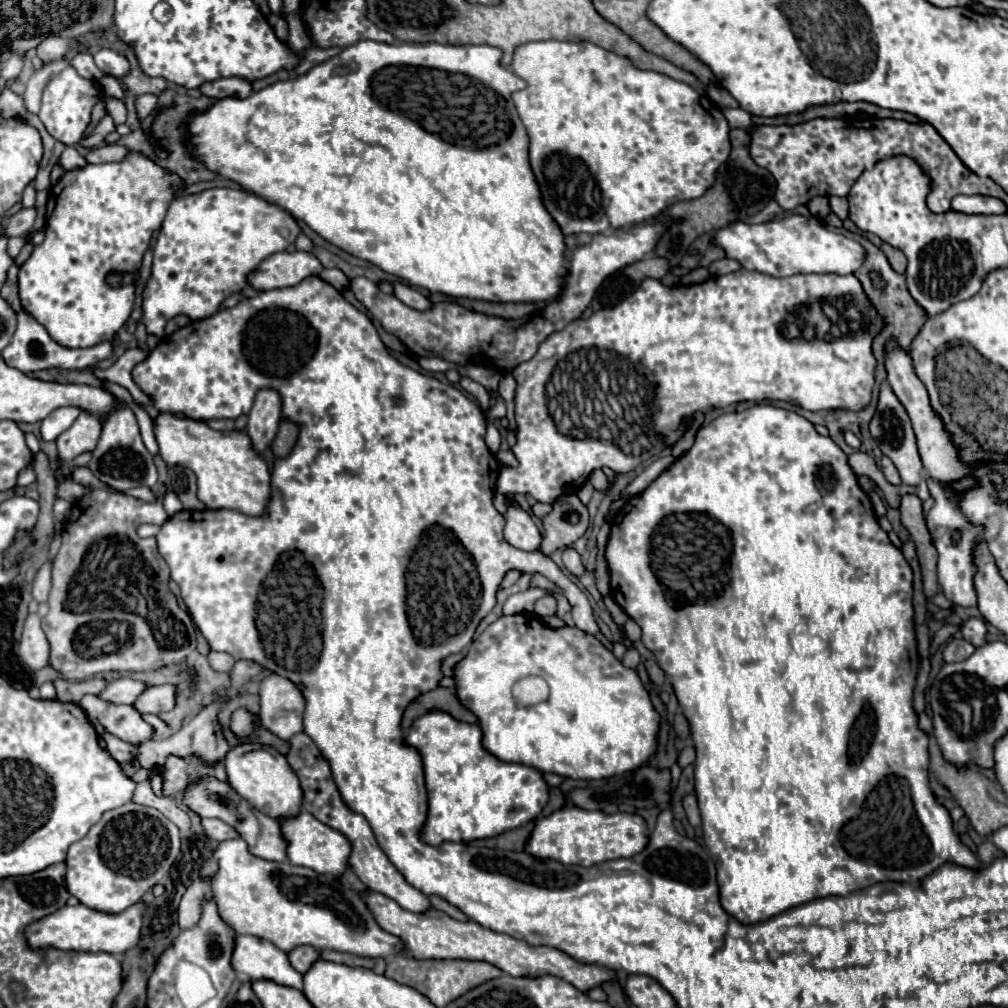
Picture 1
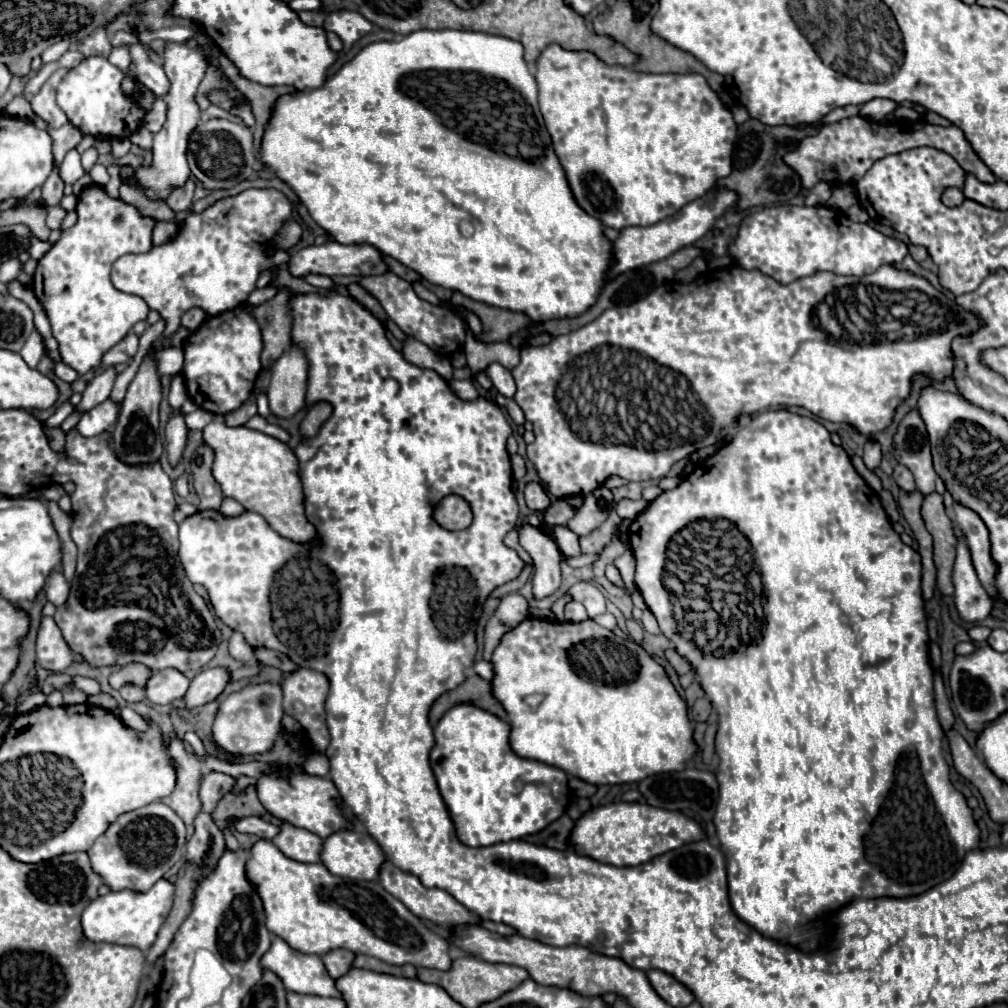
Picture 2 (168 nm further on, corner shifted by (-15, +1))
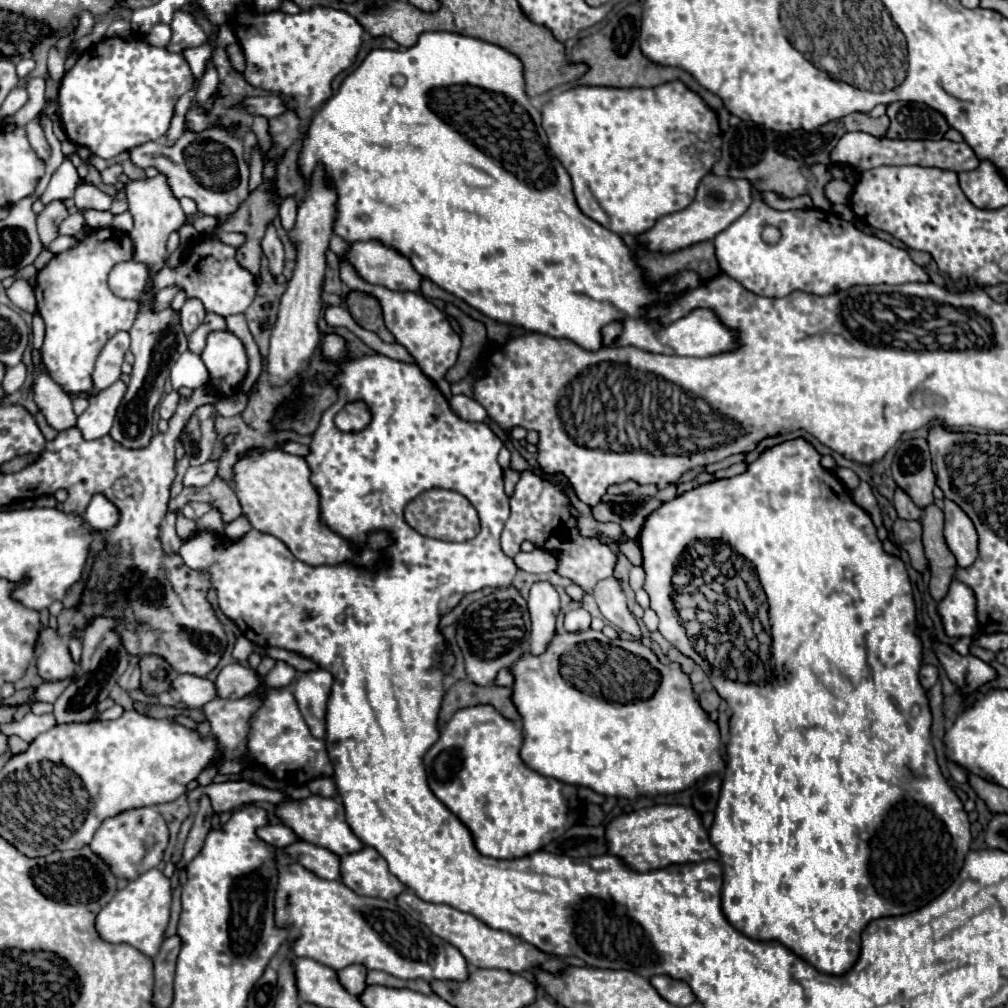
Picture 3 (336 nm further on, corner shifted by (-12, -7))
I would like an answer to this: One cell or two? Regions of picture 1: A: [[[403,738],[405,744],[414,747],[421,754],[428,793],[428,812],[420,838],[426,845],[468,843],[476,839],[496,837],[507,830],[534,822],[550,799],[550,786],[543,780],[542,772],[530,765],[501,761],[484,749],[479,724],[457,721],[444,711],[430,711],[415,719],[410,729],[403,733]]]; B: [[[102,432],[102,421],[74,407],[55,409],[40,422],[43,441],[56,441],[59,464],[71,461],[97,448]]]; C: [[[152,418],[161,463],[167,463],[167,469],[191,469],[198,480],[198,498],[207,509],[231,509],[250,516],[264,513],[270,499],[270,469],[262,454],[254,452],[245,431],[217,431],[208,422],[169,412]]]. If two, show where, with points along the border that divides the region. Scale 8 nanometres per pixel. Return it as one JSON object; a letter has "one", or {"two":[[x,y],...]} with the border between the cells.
{"A":"one","B":{"two":[[82,412],[69,426],[56,440]]},"C":"one"}

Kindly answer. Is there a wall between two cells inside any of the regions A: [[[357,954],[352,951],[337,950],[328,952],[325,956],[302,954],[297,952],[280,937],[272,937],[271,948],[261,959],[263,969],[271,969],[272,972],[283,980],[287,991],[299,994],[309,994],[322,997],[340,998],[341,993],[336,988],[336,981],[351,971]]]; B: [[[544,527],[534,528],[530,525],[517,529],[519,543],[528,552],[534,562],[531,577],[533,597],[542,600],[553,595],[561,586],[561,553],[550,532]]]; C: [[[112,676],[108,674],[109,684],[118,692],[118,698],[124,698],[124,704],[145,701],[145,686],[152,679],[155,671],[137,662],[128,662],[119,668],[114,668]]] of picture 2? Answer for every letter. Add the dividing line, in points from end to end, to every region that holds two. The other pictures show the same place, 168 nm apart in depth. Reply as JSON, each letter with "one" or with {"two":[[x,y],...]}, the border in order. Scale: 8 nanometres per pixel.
{"A":{"two":[[322,957],[321,961],[334,981]]},"B":"one","C":{"two":[[144,689],[135,683],[126,682],[118,691]]}}

